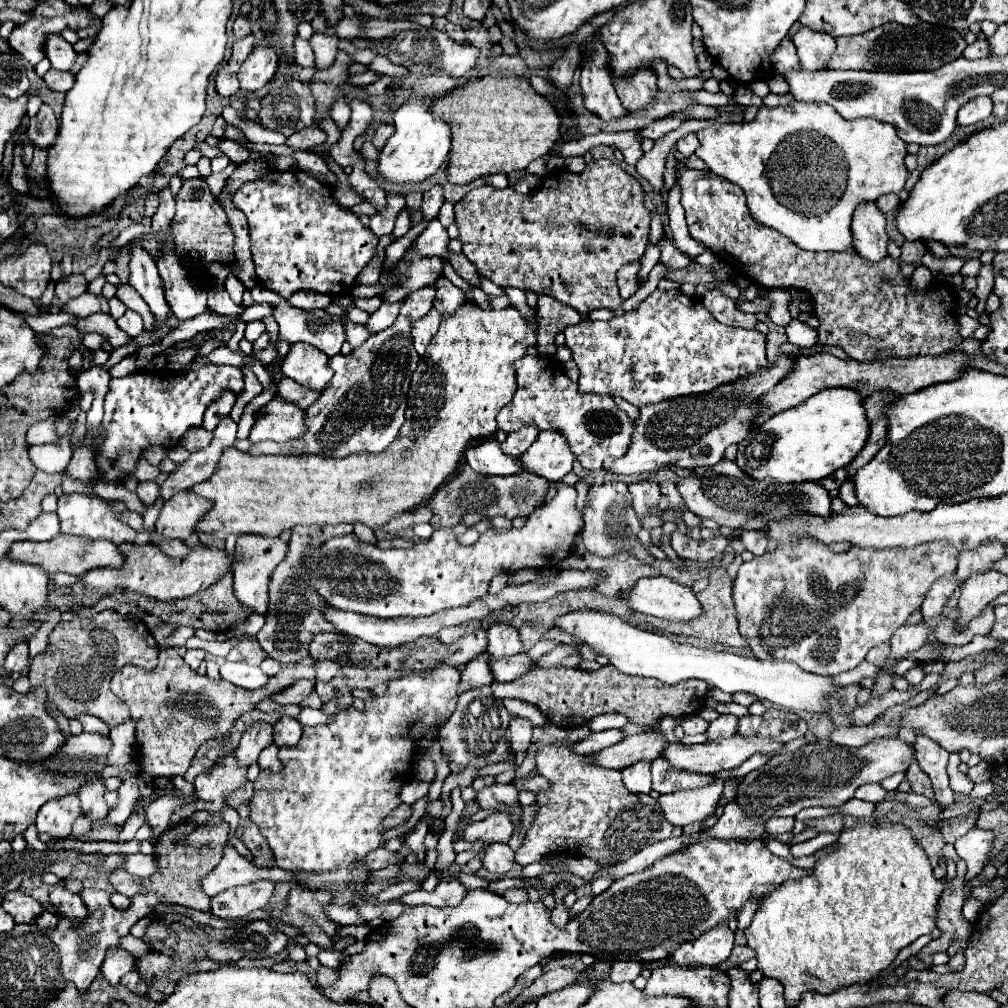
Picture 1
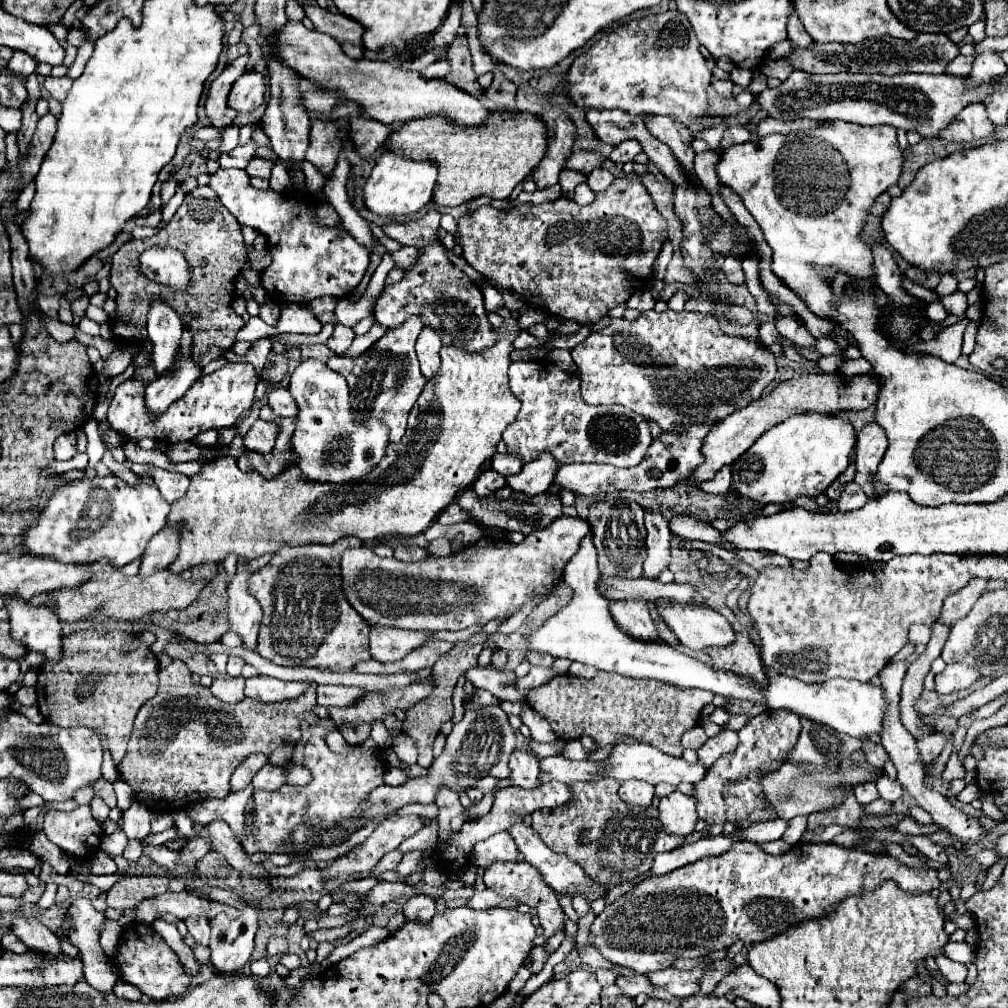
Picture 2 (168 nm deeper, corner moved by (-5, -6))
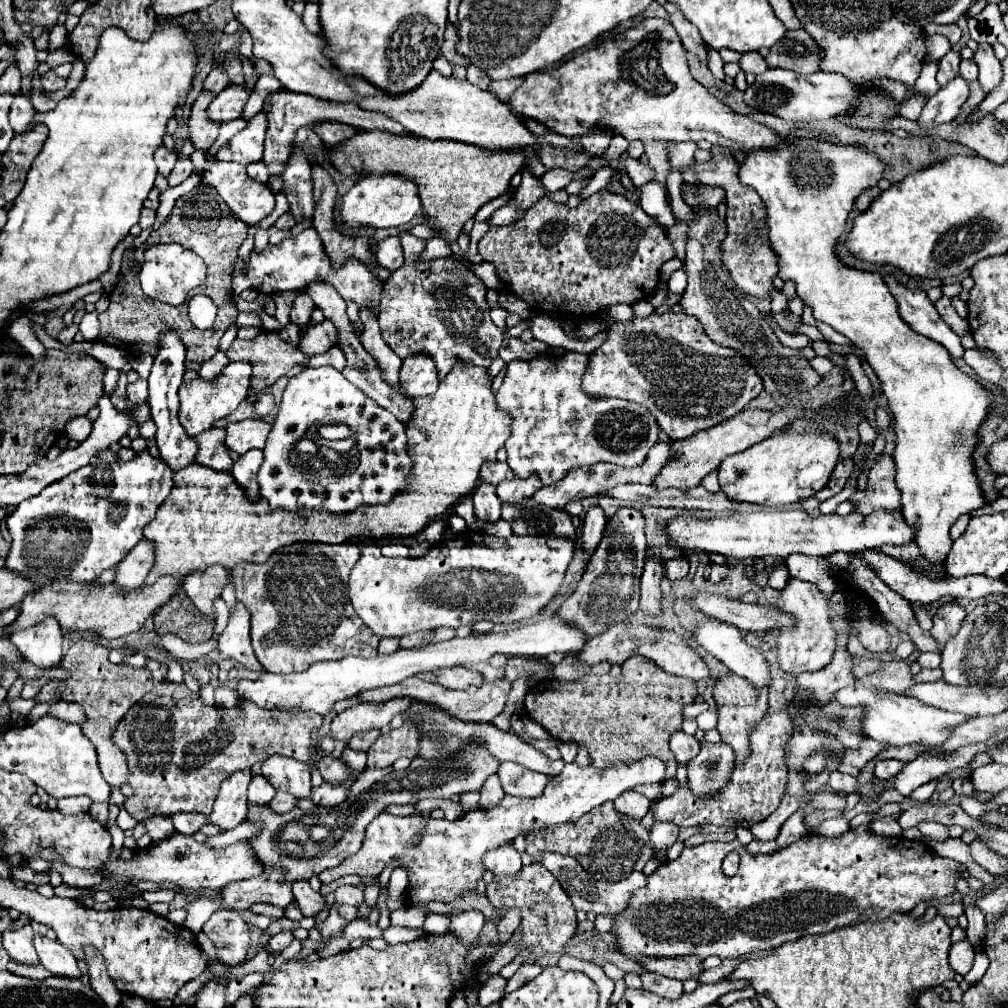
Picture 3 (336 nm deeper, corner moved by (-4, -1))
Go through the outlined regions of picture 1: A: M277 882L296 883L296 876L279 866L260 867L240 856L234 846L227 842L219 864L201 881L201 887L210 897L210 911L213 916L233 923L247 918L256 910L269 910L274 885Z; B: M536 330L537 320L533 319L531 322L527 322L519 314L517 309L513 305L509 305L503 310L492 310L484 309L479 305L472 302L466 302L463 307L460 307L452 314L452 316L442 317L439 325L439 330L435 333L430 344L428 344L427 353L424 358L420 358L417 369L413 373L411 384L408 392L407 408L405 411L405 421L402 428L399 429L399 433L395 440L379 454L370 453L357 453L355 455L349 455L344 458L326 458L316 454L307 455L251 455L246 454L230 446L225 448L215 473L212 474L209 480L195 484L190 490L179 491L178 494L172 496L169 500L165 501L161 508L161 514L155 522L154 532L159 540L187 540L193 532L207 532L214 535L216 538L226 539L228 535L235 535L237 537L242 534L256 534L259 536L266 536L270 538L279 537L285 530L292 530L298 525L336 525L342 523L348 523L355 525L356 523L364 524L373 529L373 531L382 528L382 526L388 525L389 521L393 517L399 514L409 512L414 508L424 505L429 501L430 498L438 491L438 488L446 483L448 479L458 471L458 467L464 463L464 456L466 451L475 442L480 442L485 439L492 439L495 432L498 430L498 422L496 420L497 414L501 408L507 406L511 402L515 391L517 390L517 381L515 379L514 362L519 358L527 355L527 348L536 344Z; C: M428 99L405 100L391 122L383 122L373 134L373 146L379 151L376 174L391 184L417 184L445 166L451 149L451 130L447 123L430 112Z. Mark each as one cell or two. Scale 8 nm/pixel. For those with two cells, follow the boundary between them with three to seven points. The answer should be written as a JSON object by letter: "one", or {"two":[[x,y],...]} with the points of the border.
{"A":{"two":[[273,885],[268,880],[255,880],[250,883],[229,887],[210,897]]},"B":{"two":[[190,490],[195,494],[205,497],[211,505],[194,526],[195,531]]},"C":{"two":[[392,122],[393,131],[379,151]]}}

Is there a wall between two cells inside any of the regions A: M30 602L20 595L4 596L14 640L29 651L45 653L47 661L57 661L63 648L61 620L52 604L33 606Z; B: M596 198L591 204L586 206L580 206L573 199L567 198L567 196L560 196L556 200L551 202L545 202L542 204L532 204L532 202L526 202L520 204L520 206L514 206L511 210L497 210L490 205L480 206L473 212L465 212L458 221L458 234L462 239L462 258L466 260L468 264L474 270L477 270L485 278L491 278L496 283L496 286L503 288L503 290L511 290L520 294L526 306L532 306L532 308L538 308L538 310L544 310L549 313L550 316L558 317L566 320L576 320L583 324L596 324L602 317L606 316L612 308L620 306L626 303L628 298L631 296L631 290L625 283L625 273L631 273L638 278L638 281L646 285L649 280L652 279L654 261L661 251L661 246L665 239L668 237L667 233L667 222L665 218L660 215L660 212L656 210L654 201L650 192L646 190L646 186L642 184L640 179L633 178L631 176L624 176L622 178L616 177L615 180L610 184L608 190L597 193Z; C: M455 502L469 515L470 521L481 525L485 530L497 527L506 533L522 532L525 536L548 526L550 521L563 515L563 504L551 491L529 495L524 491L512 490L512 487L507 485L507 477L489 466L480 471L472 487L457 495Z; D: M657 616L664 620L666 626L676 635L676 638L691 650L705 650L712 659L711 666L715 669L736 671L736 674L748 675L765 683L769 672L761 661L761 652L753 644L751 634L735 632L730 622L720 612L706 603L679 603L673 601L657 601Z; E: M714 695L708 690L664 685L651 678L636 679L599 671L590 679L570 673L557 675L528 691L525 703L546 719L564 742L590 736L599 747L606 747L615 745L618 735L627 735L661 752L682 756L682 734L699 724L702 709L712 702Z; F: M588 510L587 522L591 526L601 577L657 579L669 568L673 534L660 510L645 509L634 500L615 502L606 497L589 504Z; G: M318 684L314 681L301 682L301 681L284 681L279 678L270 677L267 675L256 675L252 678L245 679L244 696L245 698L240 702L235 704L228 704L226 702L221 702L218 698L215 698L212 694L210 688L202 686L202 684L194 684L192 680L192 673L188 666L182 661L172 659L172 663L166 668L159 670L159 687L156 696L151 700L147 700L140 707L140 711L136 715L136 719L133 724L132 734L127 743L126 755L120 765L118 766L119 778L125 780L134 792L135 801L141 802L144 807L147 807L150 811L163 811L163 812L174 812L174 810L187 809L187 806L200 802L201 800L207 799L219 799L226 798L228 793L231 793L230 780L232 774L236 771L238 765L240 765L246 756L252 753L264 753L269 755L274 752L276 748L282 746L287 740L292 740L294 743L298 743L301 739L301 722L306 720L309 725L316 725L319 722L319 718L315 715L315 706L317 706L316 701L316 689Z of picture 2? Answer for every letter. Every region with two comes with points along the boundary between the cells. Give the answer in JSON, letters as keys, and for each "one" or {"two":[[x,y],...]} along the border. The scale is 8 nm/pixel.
{"A":"one","B":"one","C":{"two":[[507,485],[499,487],[484,496],[478,495],[472,486]]},"D":{"two":[[735,632],[734,640],[729,644],[721,646],[711,645],[704,649]]},"E":"one","F":{"two":[[645,509],[644,527],[646,534],[644,541],[645,556],[642,562],[643,576]]},"G":{"two":[[308,683],[307,688],[299,695],[277,702],[268,703],[251,697],[245,697]]}}

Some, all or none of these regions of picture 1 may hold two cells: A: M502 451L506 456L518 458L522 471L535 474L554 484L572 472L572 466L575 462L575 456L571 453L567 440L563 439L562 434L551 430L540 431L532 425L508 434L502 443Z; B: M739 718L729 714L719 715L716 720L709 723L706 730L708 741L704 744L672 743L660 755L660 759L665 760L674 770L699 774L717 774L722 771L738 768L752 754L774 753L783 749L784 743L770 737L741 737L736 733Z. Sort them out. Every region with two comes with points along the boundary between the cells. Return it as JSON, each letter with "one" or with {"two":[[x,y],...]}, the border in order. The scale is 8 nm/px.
{"A":{"two":[[540,431],[524,452],[517,457]]},"B":{"two":[[735,734],[729,737],[708,739]]}}

